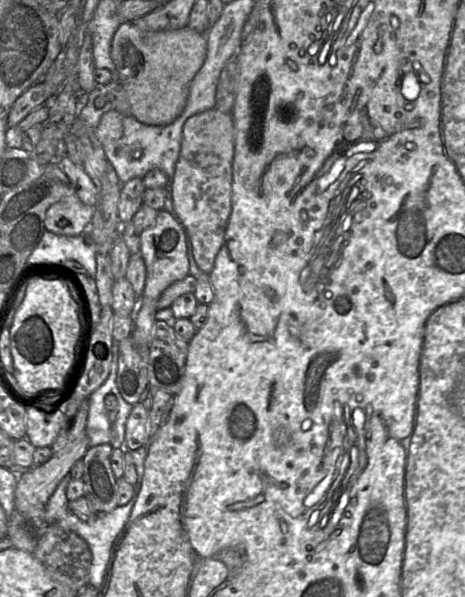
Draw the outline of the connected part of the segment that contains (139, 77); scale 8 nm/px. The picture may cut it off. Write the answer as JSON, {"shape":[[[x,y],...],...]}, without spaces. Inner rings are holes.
{"shape":[[[132,22],[121,23],[112,39],[111,58],[126,92],[131,116],[154,126],[174,122],[186,106],[190,84],[203,65],[206,52],[206,33],[187,26],[176,30],[144,31]]]}

